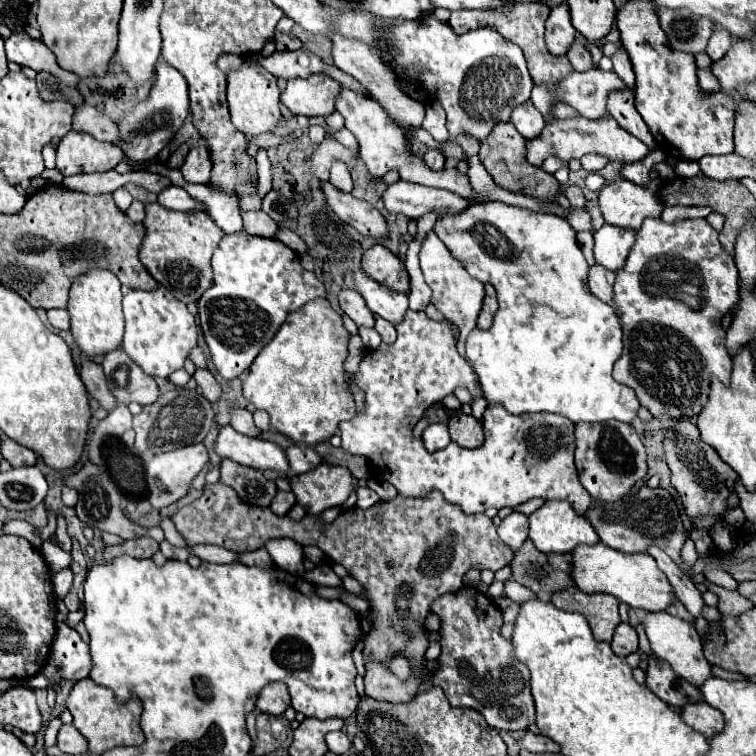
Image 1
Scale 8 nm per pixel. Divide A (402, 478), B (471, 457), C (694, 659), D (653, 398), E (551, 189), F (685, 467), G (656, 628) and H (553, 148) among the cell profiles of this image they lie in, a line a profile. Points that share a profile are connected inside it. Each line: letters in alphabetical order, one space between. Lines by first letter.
A B
C G
D
E
F
H

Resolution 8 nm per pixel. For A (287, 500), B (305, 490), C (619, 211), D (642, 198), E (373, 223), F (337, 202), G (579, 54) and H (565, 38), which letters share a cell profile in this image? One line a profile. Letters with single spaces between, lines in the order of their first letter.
A
B
C D
E F
G
H

